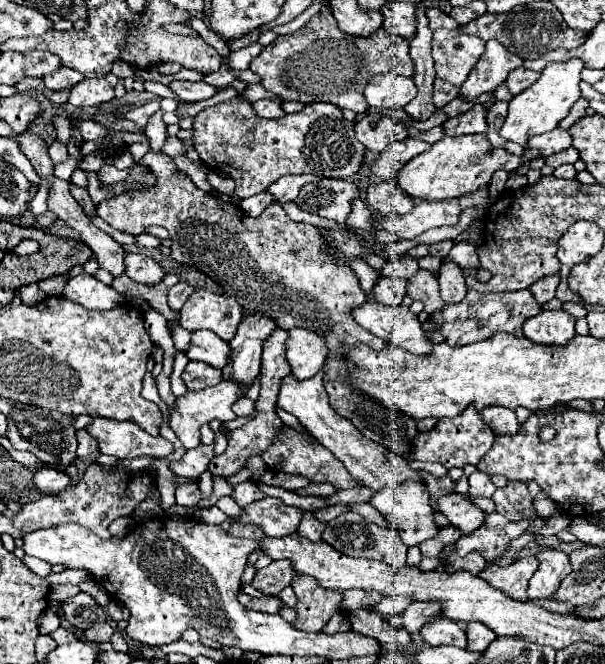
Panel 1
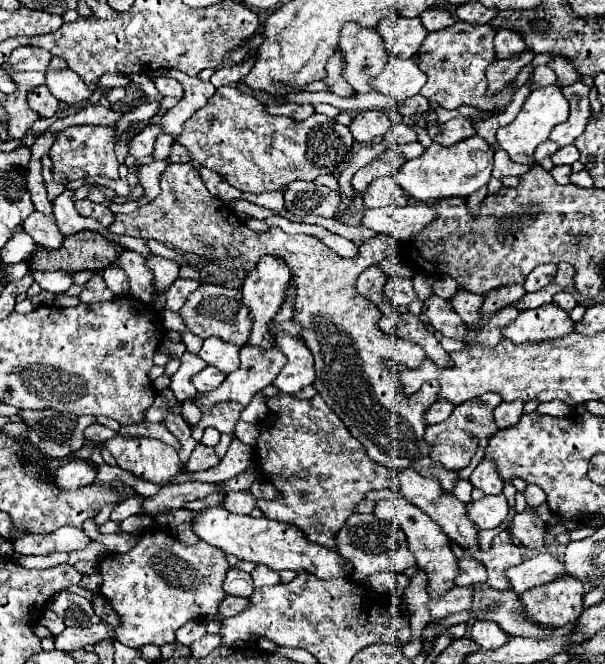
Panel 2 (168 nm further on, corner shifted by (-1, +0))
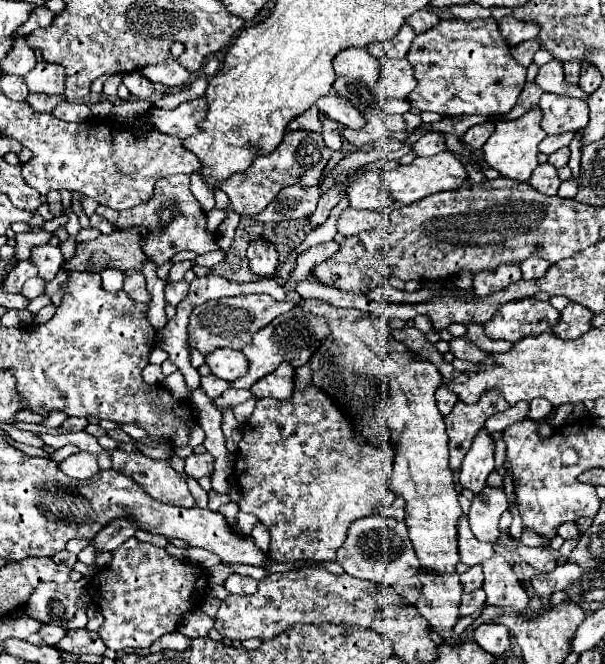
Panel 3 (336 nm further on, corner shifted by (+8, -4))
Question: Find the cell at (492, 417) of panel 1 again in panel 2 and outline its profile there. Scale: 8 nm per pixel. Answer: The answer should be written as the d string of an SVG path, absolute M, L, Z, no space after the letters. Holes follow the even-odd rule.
M525 401L501 403L501 405L495 409L495 423L497 423L497 427L499 427L499 429L505 429L505 427L517 425L517 421L519 421L521 415L523 415L523 405L525 405Z

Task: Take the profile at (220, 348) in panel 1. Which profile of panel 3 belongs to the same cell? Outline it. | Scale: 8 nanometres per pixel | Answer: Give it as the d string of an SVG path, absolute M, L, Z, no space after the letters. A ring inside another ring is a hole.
M216 349L216 351L208 353L206 365L210 367L210 371L216 377L220 377L224 381L234 381L248 371L246 357L240 351L232 351L232 349Z

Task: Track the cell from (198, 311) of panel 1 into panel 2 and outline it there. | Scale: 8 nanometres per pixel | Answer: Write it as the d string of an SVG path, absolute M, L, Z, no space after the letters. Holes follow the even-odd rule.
M199 285L179 311L185 325L193 335L199 335L201 339L207 337L219 337L227 343L233 343L237 347L243 347L249 341L251 335L251 317L249 309L243 305L241 289L227 289L227 287L217 287L217 285Z

